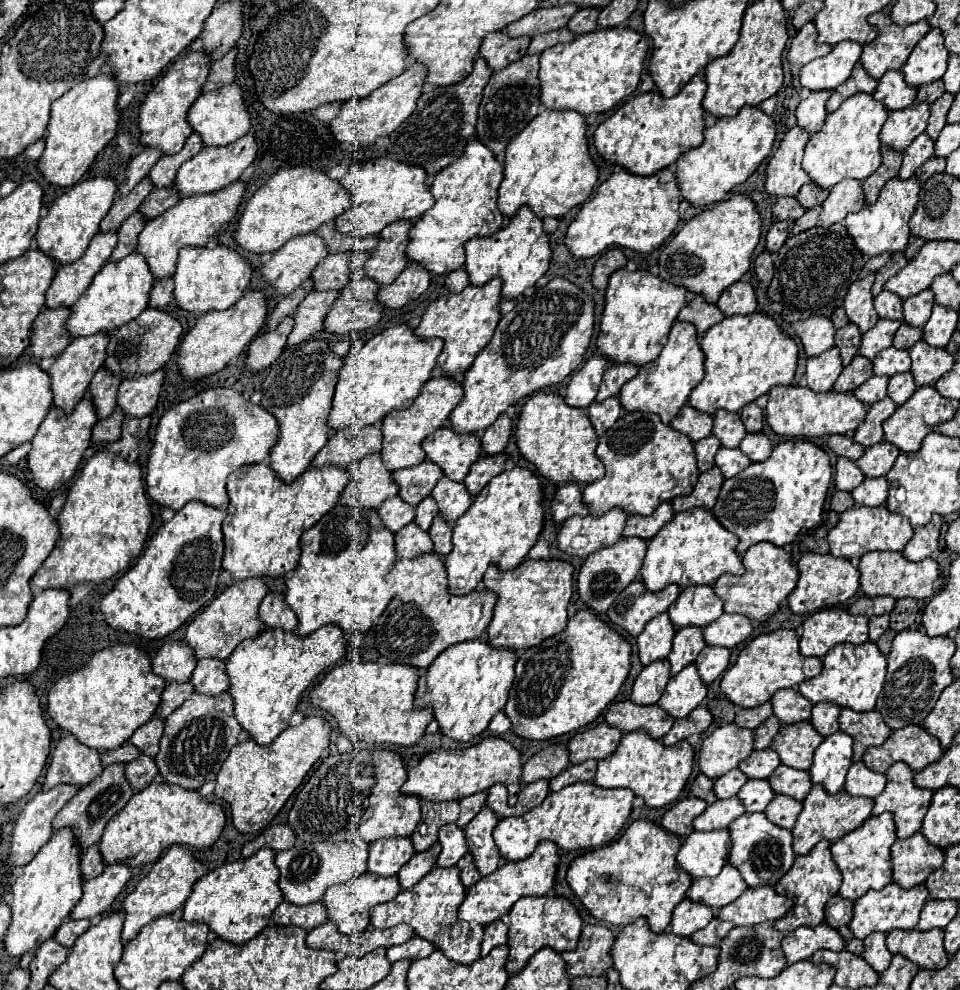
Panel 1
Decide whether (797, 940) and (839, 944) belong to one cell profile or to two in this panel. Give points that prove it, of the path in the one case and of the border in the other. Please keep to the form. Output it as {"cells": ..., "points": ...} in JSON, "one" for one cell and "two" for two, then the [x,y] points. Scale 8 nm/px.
{"cells":"one","points":[[829,935]]}

